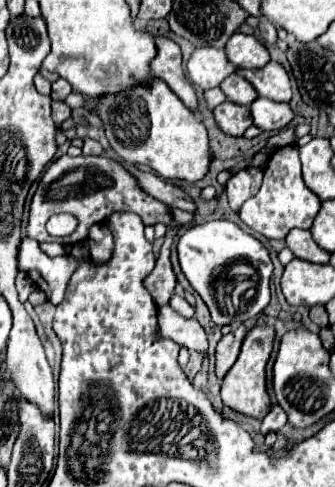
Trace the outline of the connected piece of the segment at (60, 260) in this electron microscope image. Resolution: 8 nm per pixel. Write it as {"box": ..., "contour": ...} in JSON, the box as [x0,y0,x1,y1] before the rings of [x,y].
{"box":[18,238,80,306],"contour":[[[24,238],[18,252],[18,268],[26,274],[36,274],[36,288],[44,290],[48,300],[58,306],[64,300],[66,286],[70,282],[70,276],[78,268],[80,258],[74,258],[72,254],[50,258],[38,248],[38,242],[32,238]]]}

